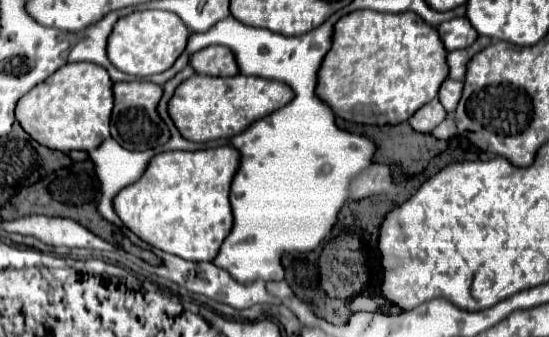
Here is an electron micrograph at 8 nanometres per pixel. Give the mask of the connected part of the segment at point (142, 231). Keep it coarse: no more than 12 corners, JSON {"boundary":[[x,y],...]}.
{"boundary":[[233,146],[161,152],[113,198],[123,226],[213,260],[233,226]]}

